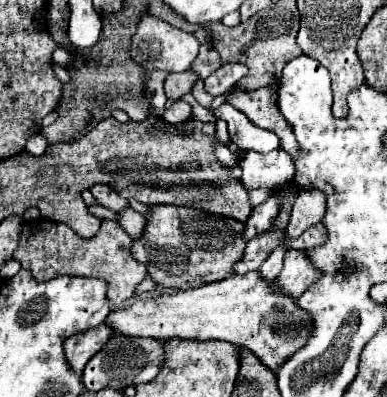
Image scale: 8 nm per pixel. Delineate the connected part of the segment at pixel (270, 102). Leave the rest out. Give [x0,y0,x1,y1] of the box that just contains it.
[227,85,297,155]

